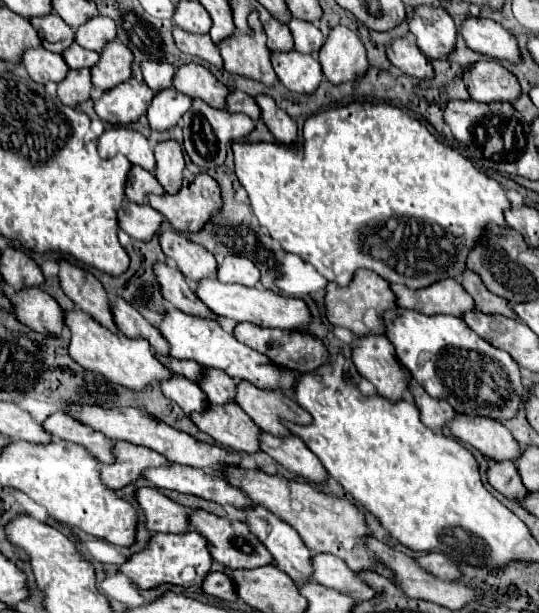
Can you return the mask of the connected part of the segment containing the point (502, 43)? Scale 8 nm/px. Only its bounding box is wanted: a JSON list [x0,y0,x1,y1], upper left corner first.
[462,18,522,64]

